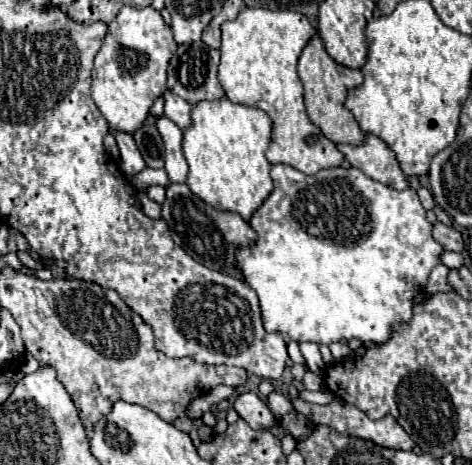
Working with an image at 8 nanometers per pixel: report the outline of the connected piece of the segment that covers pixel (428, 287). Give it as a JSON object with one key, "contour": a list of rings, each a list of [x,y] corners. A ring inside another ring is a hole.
{"contour":[[[437,264],[431,274],[429,274],[429,280],[425,284],[425,292],[427,294],[435,294],[435,292],[449,292],[449,284],[447,284],[447,272],[449,268],[445,264]]]}

